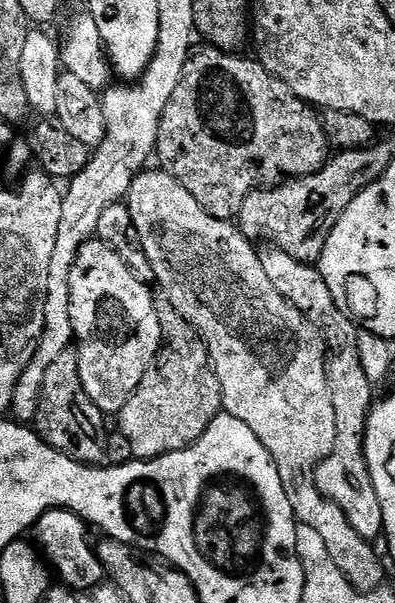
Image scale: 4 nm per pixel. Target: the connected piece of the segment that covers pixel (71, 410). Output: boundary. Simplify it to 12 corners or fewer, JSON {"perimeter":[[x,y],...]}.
{"perimeter":[[55,357],[34,428],[51,449],[100,463],[105,413],[76,357]]}

